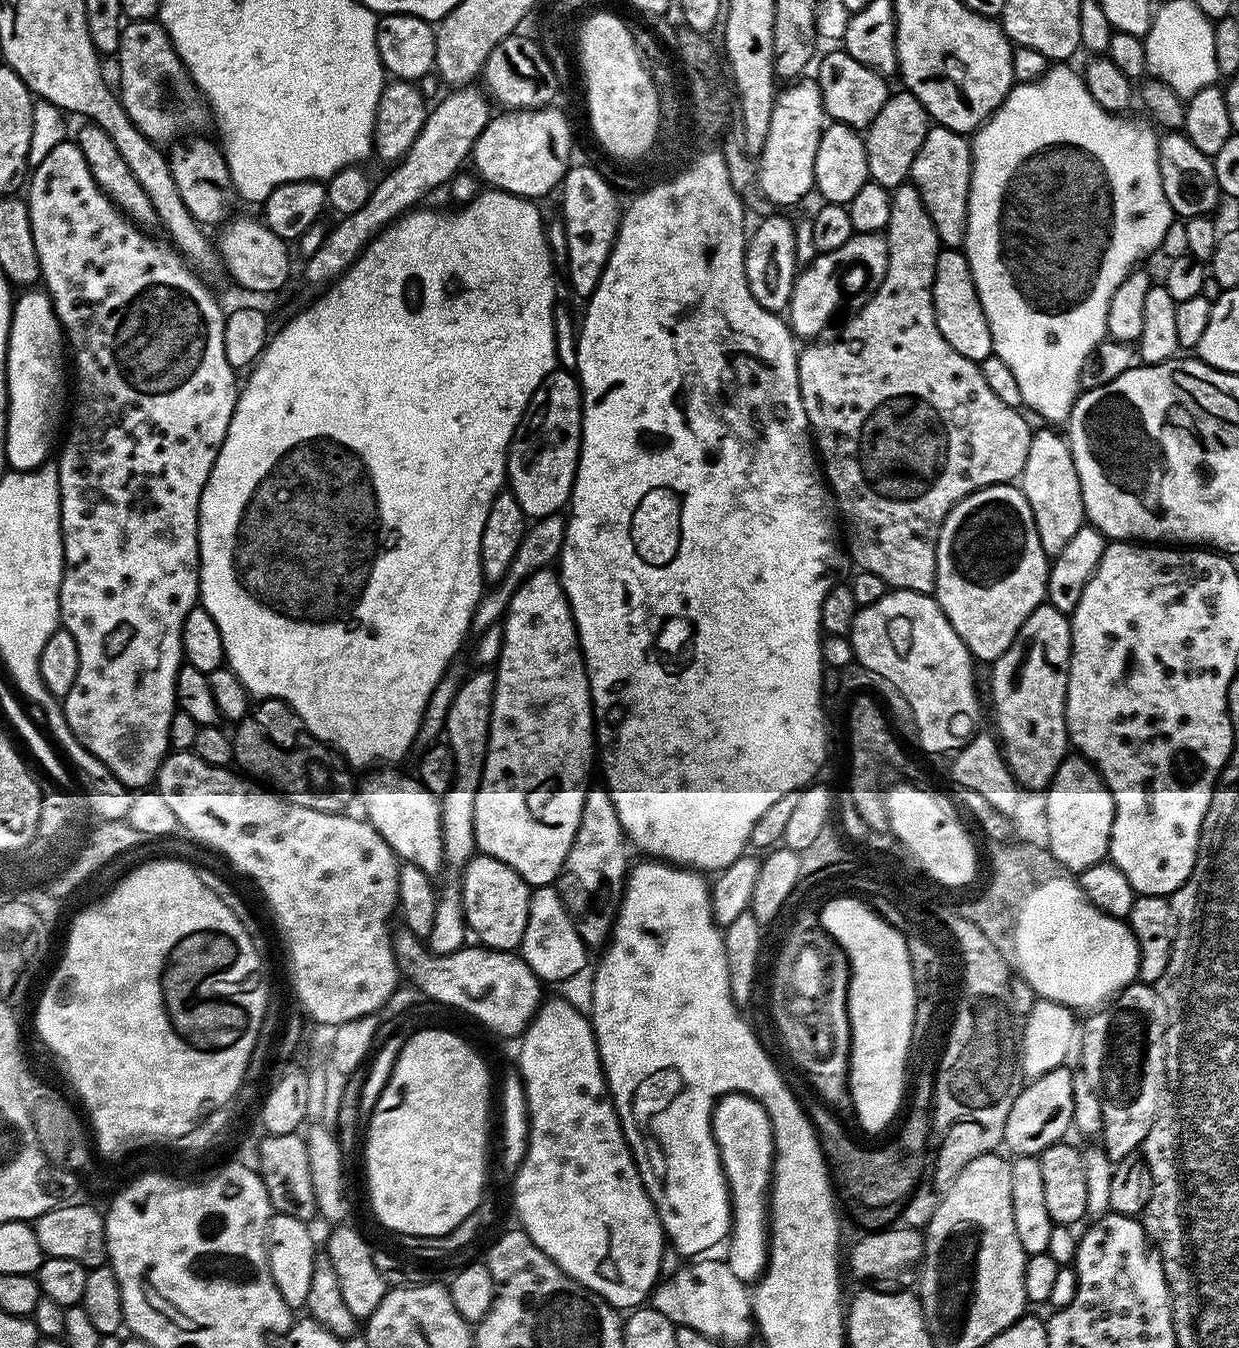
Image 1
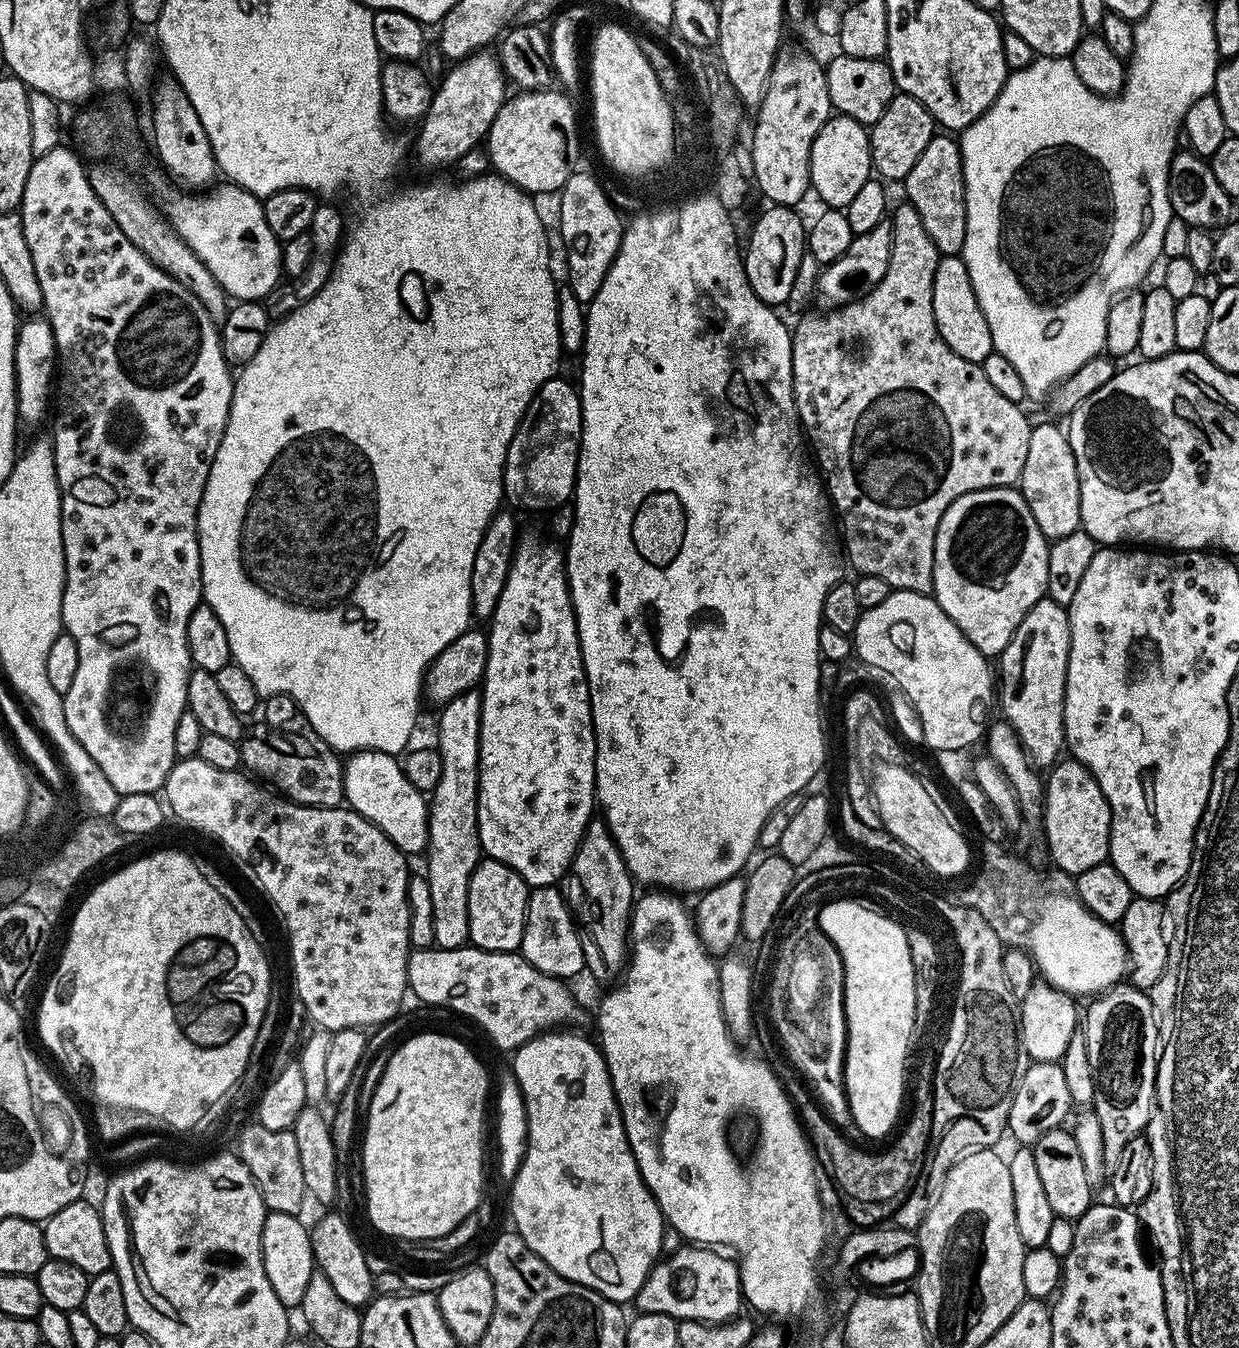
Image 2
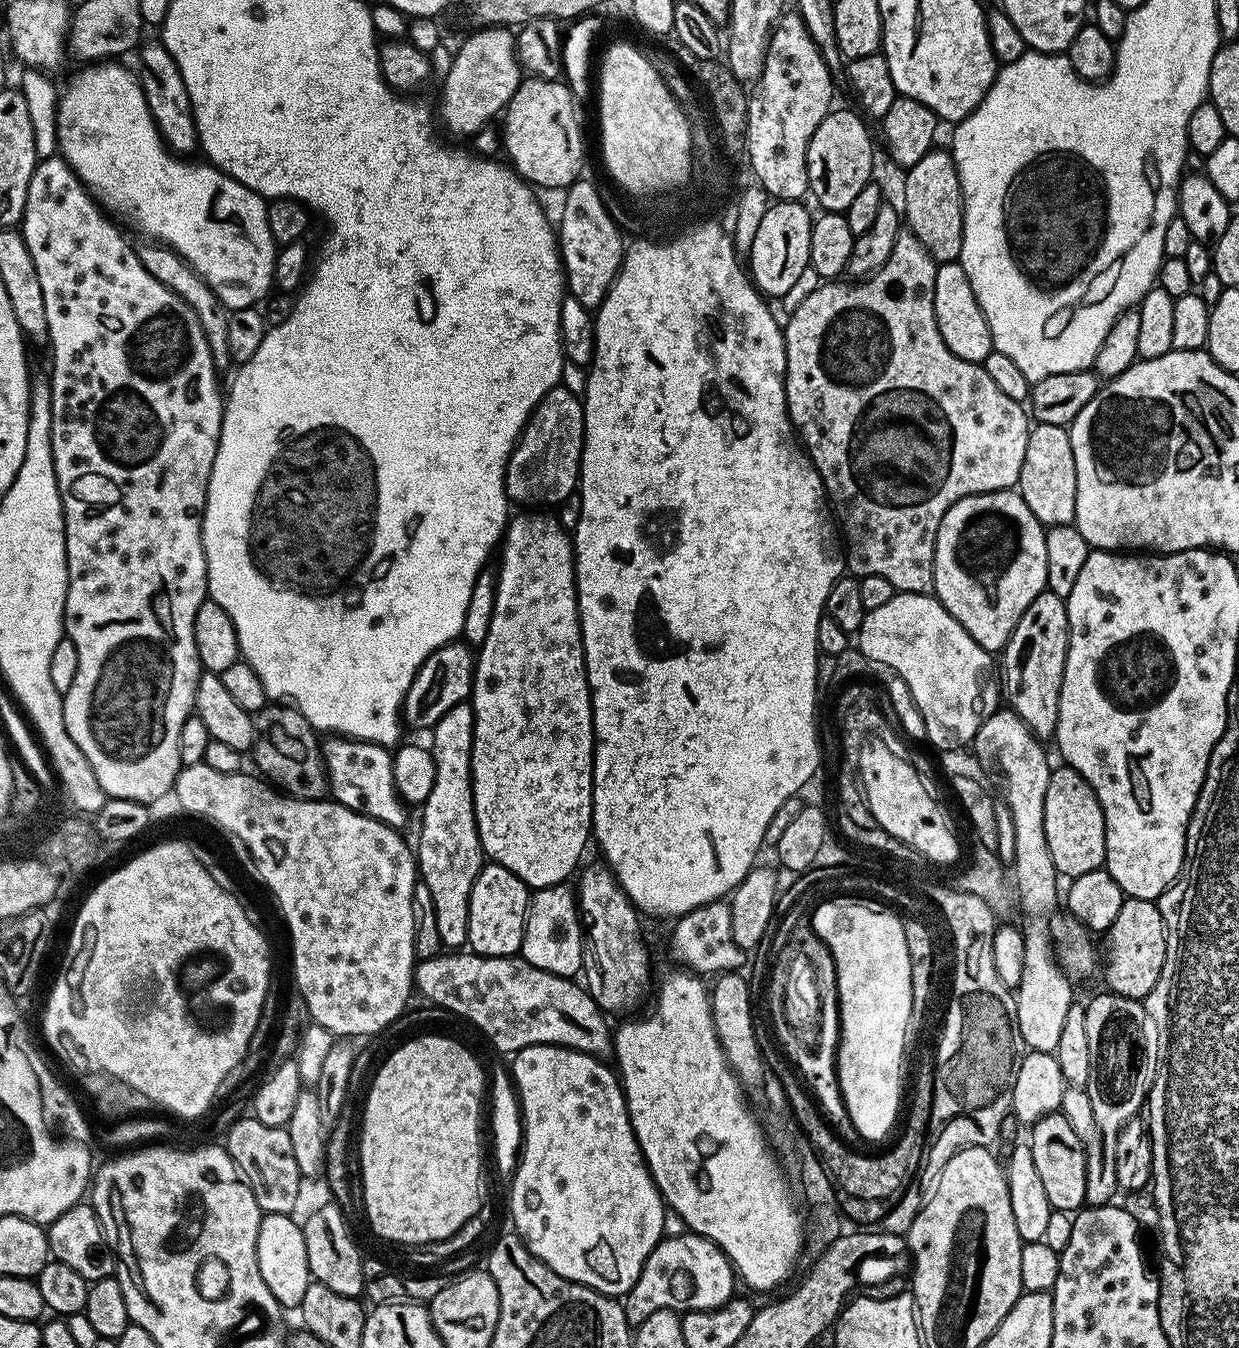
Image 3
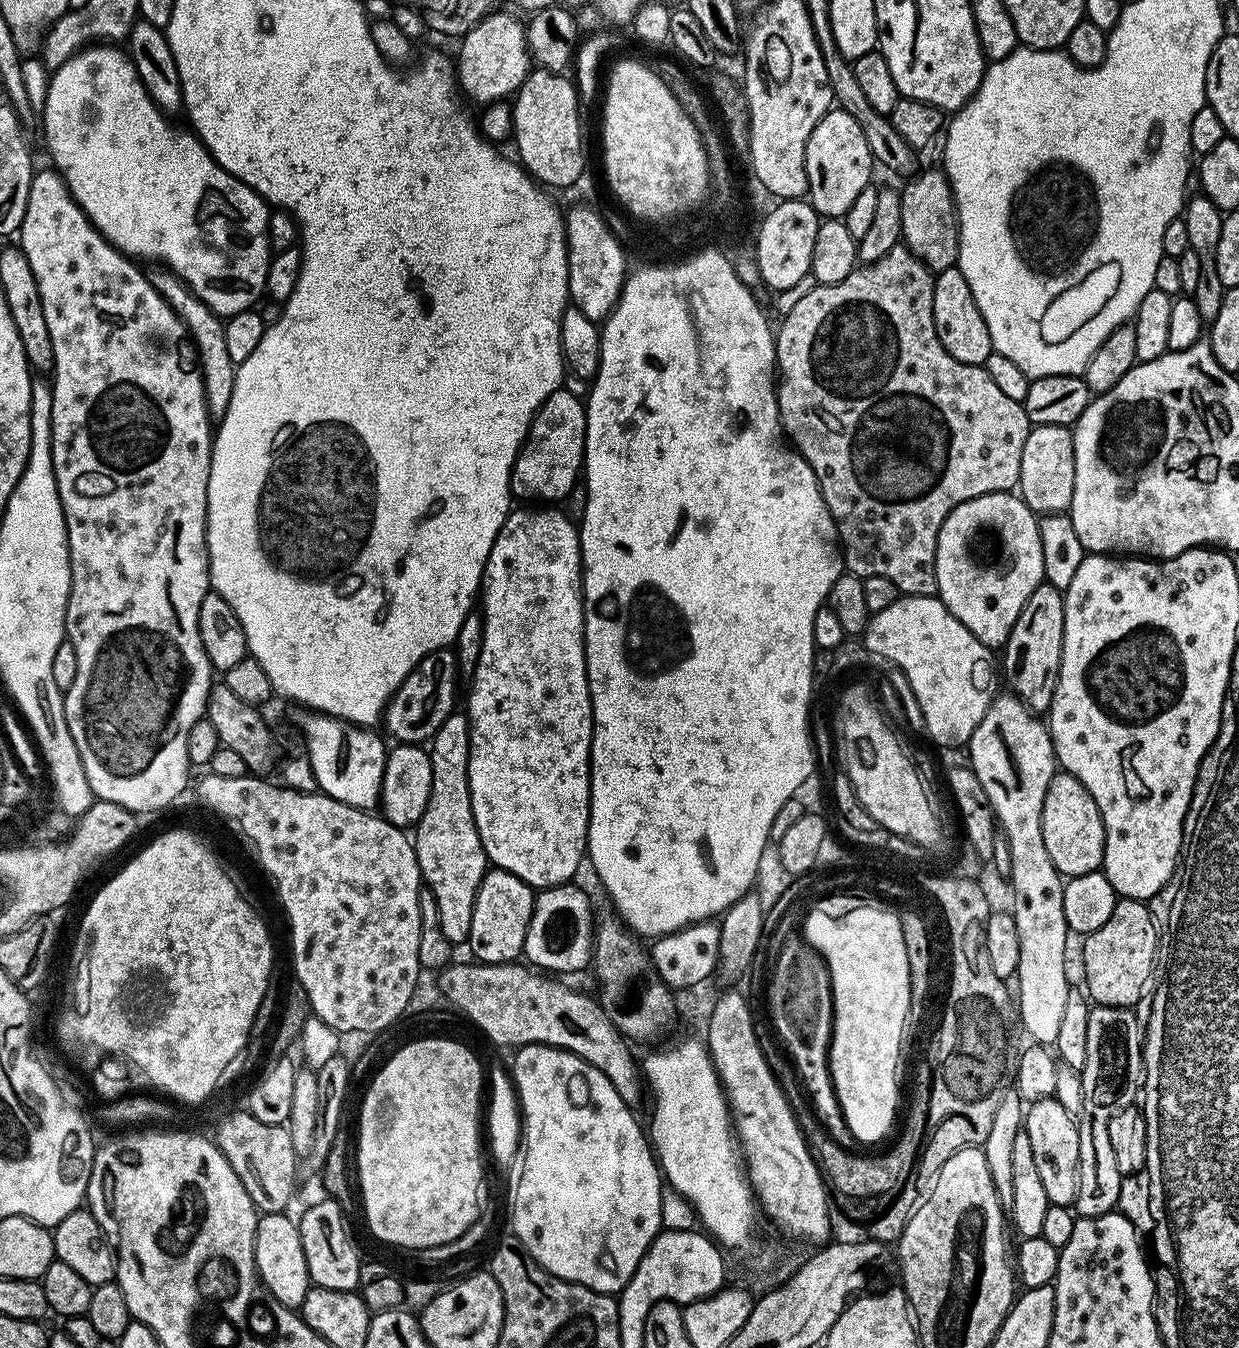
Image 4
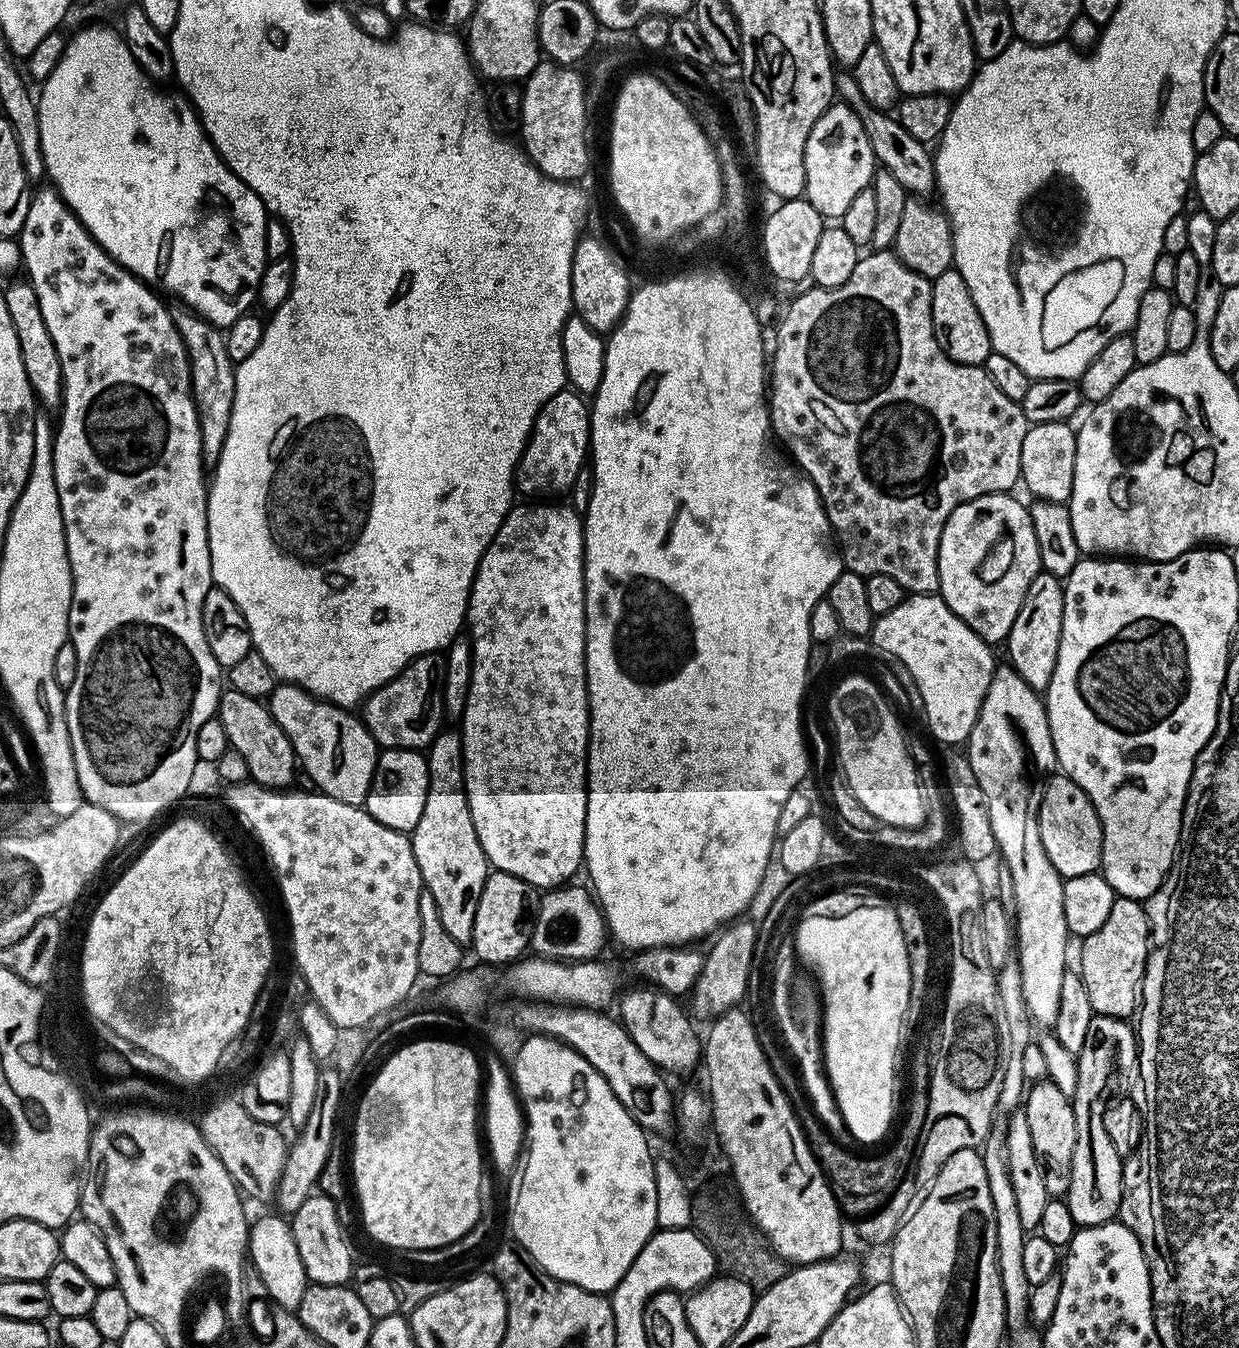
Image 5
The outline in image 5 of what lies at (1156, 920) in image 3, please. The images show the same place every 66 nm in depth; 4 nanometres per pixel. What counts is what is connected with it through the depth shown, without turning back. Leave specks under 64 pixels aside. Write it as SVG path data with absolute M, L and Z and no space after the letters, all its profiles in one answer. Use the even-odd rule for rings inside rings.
M1125 896L1117 898L1114 906L1110 906L1110 914L1106 922L1102 922L1099 930L1094 934L1083 937L1080 948L1080 965L1078 971L1084 985L1086 994L1090 994L1090 1006L1093 1013L1098 1016L1113 1016L1119 1020L1131 1017L1138 1008L1138 993L1140 984L1144 981L1144 966L1148 962L1150 943L1148 944L1148 916L1144 913L1145 905L1138 900L1131 900Z

